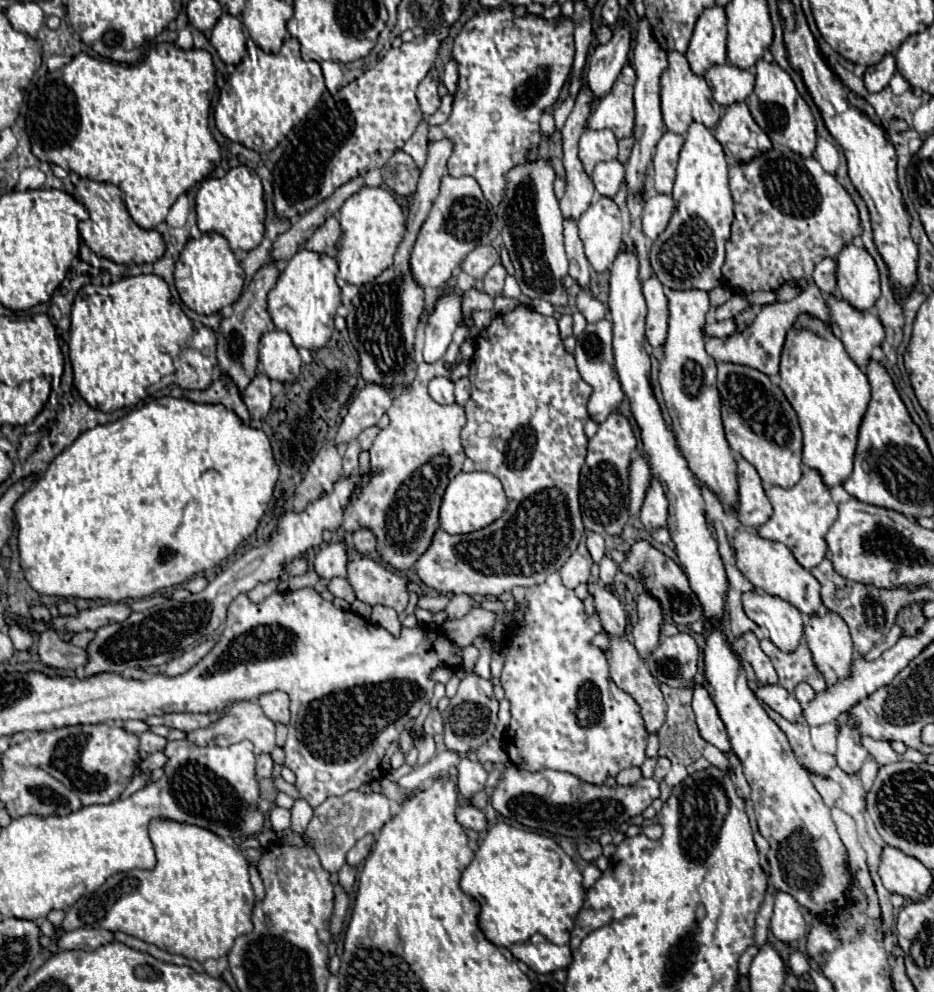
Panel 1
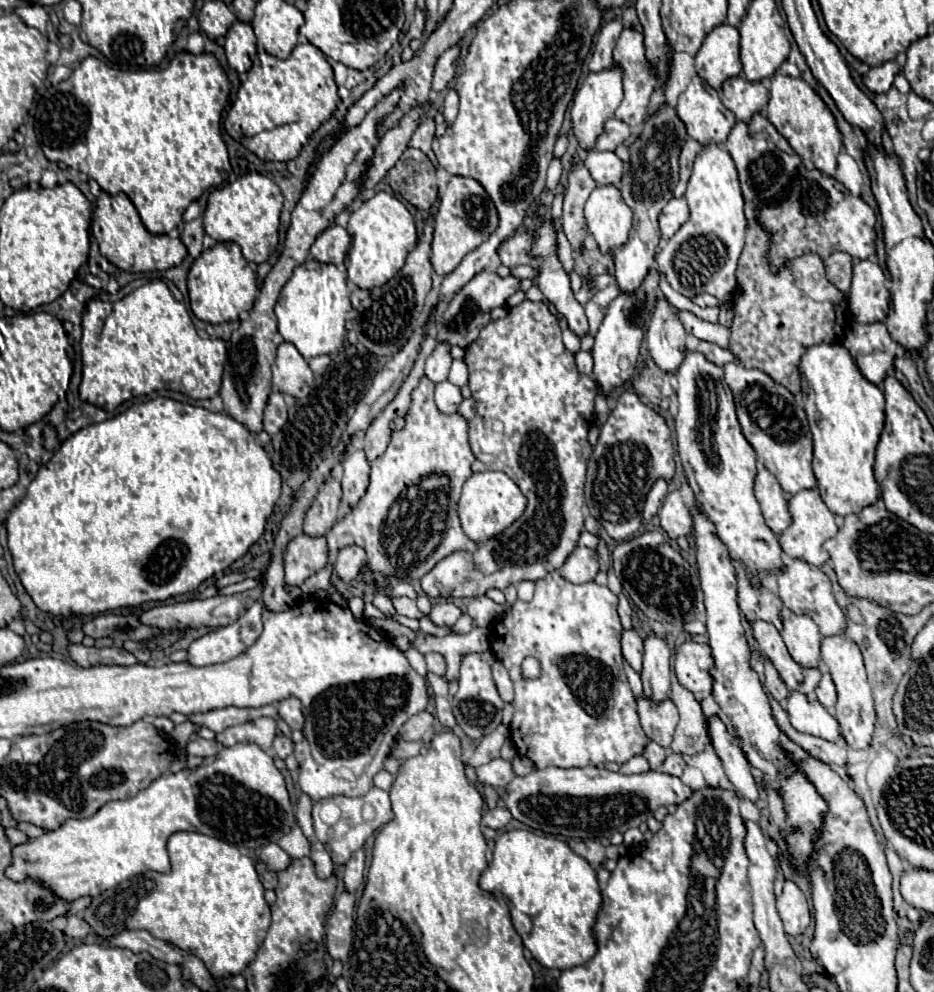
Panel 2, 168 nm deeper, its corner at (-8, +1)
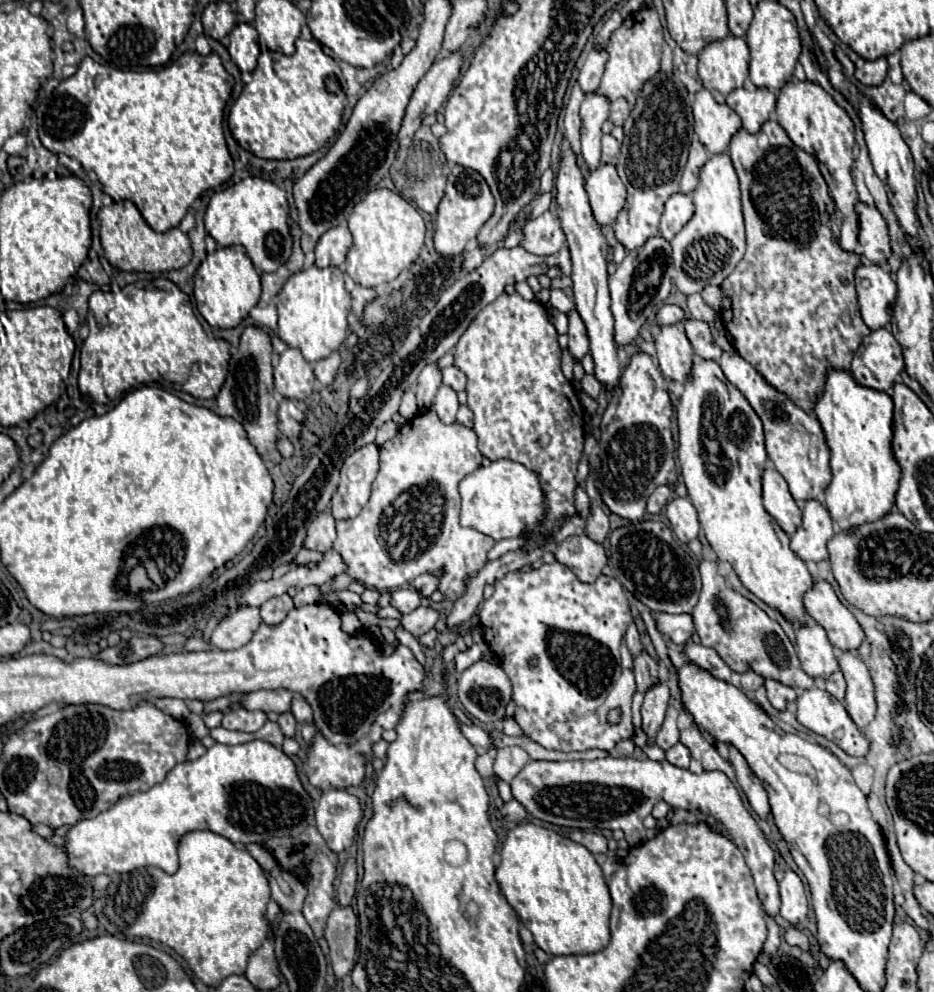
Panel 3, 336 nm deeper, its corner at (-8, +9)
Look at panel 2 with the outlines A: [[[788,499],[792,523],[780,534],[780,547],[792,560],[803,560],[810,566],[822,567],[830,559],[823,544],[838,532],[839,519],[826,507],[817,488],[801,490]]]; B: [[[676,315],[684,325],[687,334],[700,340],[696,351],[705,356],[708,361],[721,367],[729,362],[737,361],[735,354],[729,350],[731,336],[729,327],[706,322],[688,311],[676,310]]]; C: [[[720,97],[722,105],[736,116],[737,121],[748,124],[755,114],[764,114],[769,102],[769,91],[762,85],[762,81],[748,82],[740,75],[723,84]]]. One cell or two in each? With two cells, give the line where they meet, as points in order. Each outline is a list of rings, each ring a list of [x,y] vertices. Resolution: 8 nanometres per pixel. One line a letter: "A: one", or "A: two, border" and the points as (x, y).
A: one
B: two, border (700, 341), (712, 341), (728, 349)
C: one

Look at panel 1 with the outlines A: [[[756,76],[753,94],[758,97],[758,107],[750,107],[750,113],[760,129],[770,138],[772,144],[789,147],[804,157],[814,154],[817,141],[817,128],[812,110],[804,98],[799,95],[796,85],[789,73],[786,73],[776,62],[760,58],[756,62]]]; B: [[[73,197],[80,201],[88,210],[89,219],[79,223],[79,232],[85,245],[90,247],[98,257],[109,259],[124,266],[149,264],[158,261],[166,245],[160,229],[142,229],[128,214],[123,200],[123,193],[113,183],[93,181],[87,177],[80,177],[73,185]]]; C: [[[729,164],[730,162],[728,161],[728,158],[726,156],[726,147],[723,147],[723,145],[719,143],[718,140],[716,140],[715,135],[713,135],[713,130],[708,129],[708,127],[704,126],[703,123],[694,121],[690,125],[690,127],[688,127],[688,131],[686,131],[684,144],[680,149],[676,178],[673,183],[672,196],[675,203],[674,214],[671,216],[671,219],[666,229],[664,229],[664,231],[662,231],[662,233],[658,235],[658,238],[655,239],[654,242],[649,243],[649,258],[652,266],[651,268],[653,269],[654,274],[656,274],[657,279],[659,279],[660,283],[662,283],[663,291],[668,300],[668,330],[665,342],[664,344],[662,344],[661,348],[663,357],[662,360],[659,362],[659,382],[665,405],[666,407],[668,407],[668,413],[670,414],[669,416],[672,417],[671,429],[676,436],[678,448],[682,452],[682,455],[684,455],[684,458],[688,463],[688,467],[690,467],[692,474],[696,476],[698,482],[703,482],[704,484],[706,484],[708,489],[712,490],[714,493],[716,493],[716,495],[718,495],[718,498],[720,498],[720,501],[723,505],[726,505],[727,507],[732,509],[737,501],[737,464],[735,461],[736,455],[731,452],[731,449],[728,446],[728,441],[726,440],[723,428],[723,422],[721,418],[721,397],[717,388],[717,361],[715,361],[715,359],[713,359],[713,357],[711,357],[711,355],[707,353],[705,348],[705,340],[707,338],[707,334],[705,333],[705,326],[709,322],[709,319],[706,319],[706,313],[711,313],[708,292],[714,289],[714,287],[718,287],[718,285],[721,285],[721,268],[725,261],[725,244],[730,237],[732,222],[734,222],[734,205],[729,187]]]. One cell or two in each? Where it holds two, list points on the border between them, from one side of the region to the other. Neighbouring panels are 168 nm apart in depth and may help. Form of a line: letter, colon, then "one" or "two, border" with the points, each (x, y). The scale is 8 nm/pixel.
A: one
B: one
C: two, border (663, 288), (665, 286), (675, 289), (697, 288), (707, 292)

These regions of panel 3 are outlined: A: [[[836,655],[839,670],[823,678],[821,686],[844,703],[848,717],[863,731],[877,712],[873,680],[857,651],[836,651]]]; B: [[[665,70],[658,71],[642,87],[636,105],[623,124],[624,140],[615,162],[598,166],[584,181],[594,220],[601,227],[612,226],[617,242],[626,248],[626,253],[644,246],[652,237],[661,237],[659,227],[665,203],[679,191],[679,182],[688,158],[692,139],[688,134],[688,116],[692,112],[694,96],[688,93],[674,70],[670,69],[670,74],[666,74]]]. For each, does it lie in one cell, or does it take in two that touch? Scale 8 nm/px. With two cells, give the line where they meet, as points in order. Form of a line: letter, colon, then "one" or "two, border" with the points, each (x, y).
A: two, border (839, 668), (846, 685), (843, 701)
B: two, border (613, 164), (618, 177), (623, 183), (626, 196), (623, 207), (612, 225)

